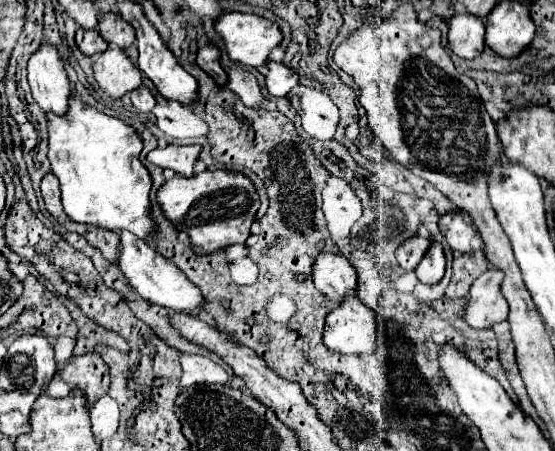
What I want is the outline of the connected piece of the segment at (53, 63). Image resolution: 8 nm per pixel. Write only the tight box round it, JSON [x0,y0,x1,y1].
[28,44,72,116]

